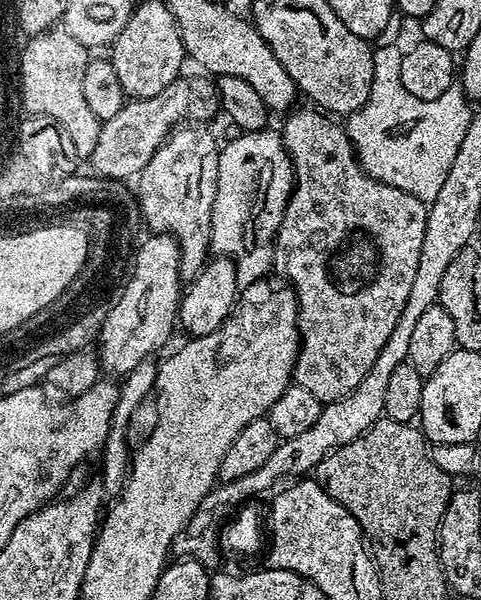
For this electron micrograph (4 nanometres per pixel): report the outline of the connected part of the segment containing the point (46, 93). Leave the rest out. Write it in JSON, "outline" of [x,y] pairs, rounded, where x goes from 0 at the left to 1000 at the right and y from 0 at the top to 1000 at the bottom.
{"outline":[[[129,43],[64,58],[54,70],[46,80],[46,102],[37,107],[37,120],[46,125],[44,178],[96,187],[104,197],[127,200],[154,230],[156,258],[185,263],[212,215],[212,202],[191,190],[175,165],[175,115],[191,97],[189,88]]]}

